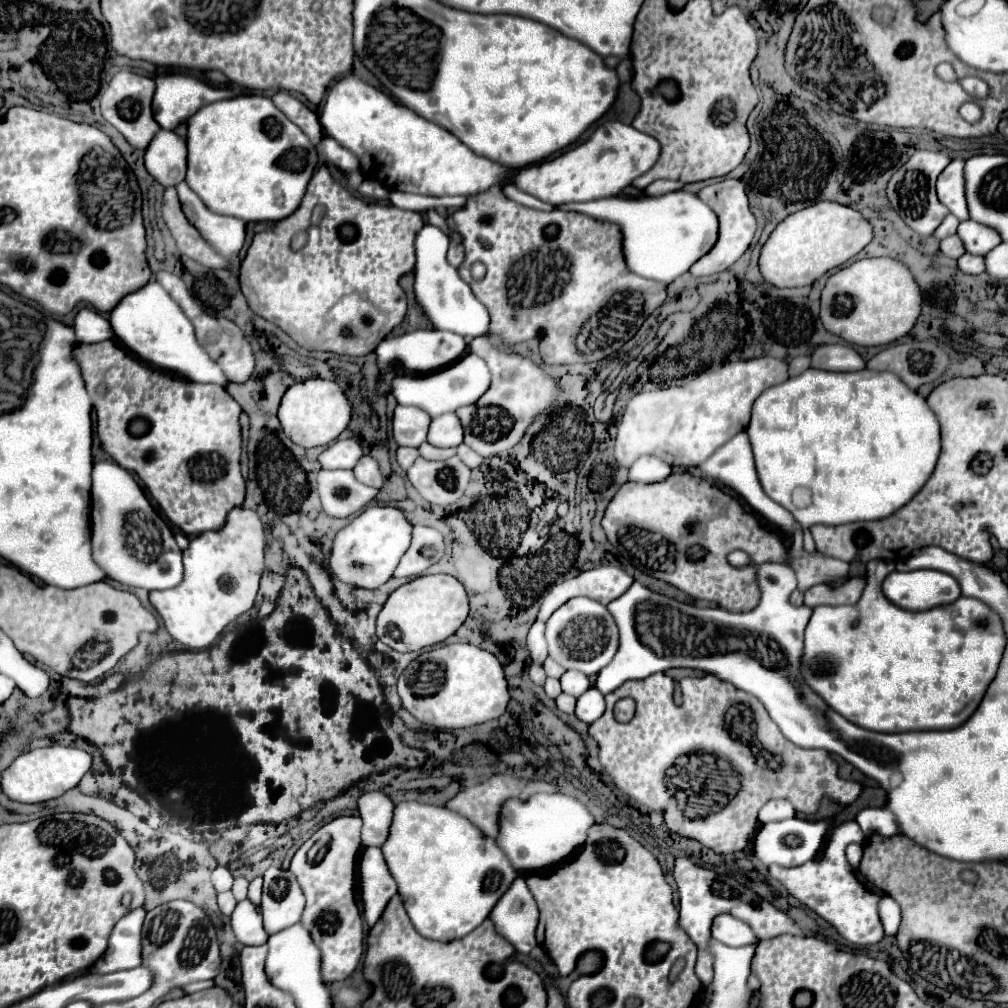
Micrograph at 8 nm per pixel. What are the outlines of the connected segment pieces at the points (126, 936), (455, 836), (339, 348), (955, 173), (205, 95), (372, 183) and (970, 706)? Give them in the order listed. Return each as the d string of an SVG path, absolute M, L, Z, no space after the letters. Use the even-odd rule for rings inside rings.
M134 908L116 922L110 932L106 952L90 968L92 974L110 974L116 970L140 966L140 930L144 914L144 908Z
M420 802L396 804L382 854L416 932L442 942L472 932L518 876L494 838L484 836L470 820L444 806Z
M326 166L316 170L308 188L310 192L304 194L300 208L292 216L278 222L274 230L258 232L254 236L240 268L242 294L246 296L246 302L254 314L282 328L300 348L364 356L372 352L406 314L406 294L398 280L402 274L414 270L414 240L426 222L424 216L416 212L362 202L362 198L340 186L330 176ZM314 208L324 210L320 220L312 220ZM342 224L354 226L352 238L342 238Z
M956 158L944 168L940 174L940 180L936 182L936 192L938 200L958 218L958 220L968 220L968 208L966 208L966 198L964 198L964 176L962 176L964 160Z
M160 74L160 76L156 76L156 92L154 92L154 100L152 100L154 120L160 124L160 128L174 130L178 122L186 122L198 108L212 104L216 100L232 98L232 96L234 94L228 88L214 88L190 74Z
M366 178L362 182L362 186L358 188L358 192L370 200L378 200L378 202L388 202L388 196L390 196L390 190L378 182L378 180L372 180L372 178Z
M872 560L868 562L868 584L864 588L862 598L854 604L854 606L816 606L814 614L806 626L806 634L804 634L804 656L800 660L800 674L804 676L804 682L826 702L830 704L832 710L840 712L840 716L844 716L848 722L866 728L866 730L878 730L878 732L908 732L908 730L948 730L948 728L956 728L960 724L964 724L972 712L978 708L988 684L994 680L1004 646L1006 646L1006 638L1004 638L1004 630L1002 630L1002 622L998 618L998 614L994 610L990 610L984 602L976 600L976 598L964 598L960 596L956 602L952 604L944 604L944 606L936 606L932 610L924 610L924 612L910 612L910 610L902 610L898 606L894 606L884 594L882 594L881 585L884 578L894 570L894 562L892 560Z

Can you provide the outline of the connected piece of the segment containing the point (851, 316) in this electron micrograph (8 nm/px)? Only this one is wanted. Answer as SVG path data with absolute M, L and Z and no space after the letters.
M862 258L828 278L820 298L820 320L828 332L850 344L882 346L912 330L920 314L920 302L920 288L902 262L894 258Z

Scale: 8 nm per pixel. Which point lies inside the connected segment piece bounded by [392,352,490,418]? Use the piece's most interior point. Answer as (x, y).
(462, 383)

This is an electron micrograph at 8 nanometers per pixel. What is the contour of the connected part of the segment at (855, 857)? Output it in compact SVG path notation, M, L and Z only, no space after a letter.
M850 844L846 848L846 858L848 858L848 862L850 862L852 868L858 868L858 862L862 858L862 846L860 844Z

